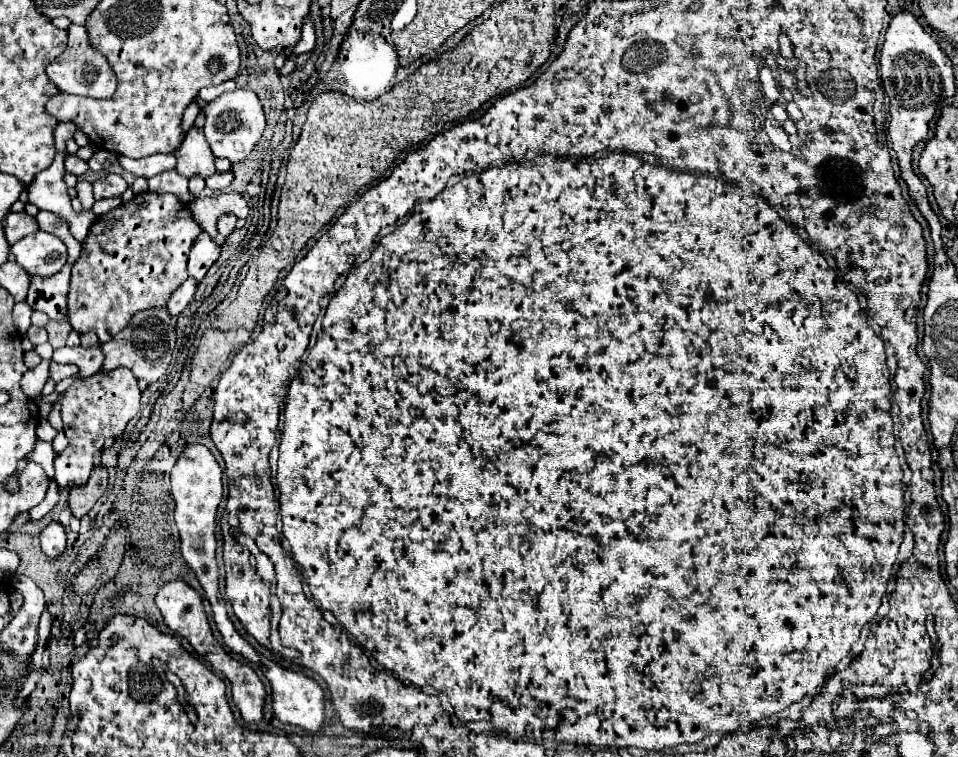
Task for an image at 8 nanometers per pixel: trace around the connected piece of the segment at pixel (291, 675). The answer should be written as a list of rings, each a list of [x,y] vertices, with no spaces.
[[[265,660],[263,666],[265,666],[265,678],[269,680],[271,690],[273,690],[273,696],[271,696],[273,698],[273,716],[285,724],[303,728],[307,734],[317,732],[323,724],[323,690],[321,690],[321,686],[313,678],[309,678],[301,672],[285,670],[285,668],[277,666],[275,662]]]

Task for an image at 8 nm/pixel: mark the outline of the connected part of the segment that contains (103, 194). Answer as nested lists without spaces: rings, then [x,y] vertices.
[[[107,174],[107,176],[99,178],[99,180],[93,184],[95,200],[121,196],[127,188],[129,188],[129,186],[127,186],[127,182],[125,182],[125,180],[123,180],[123,176],[119,176],[119,174]]]

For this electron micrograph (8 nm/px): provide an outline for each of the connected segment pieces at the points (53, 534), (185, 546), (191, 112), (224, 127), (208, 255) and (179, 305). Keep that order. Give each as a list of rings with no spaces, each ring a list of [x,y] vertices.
[[[51,522],[41,532],[41,548],[51,558],[57,558],[59,554],[63,554],[63,550],[65,550],[65,528],[59,522]]]
[[[189,446],[183,456],[177,460],[177,464],[171,470],[171,496],[175,500],[175,522],[179,528],[179,536],[181,536],[181,554],[183,560],[193,568],[193,572],[197,574],[207,600],[211,602],[213,608],[213,618],[217,624],[217,630],[223,636],[223,642],[239,656],[247,658],[251,663],[259,664],[259,654],[253,647],[243,640],[233,622],[227,616],[227,608],[225,608],[225,600],[219,592],[217,580],[219,580],[219,568],[217,568],[217,560],[215,560],[215,550],[217,550],[217,540],[215,540],[215,514],[217,514],[217,506],[223,498],[223,488],[221,488],[221,468],[215,462],[213,454],[205,448],[205,446]]]
[[[191,102],[191,104],[187,106],[187,110],[185,110],[185,114],[183,114],[183,120],[181,120],[181,132],[183,132],[183,136],[185,136],[185,134],[189,132],[189,128],[193,126],[197,114],[199,114],[199,106],[197,106],[195,102]]]
[[[235,90],[225,92],[219,98],[207,102],[205,106],[205,126],[203,134],[211,146],[211,152],[217,158],[227,158],[231,162],[241,162],[249,156],[253,146],[259,142],[265,130],[265,116],[263,106],[255,92],[251,90]]]
[[[203,232],[195,240],[195,244],[189,252],[189,276],[195,282],[201,282],[205,276],[205,270],[217,260],[217,254],[219,254],[219,246],[211,240],[211,236],[207,232]]]
[[[187,278],[181,284],[181,288],[177,288],[177,292],[173,292],[173,298],[169,298],[169,302],[167,302],[167,312],[171,314],[171,318],[179,316],[187,308],[187,304],[191,302],[191,298],[195,294],[195,286],[197,284],[193,284],[193,280]]]

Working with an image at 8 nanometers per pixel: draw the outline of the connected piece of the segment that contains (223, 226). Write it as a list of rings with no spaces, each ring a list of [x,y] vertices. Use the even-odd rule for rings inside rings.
[[[223,214],[219,220],[217,220],[217,230],[219,230],[219,236],[221,238],[227,238],[233,230],[235,230],[235,222],[237,222],[237,216],[235,214]]]

